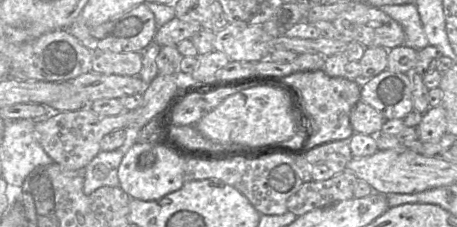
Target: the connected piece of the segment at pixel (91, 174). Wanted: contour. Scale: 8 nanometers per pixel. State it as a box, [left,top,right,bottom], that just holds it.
[83,147,125,195]

